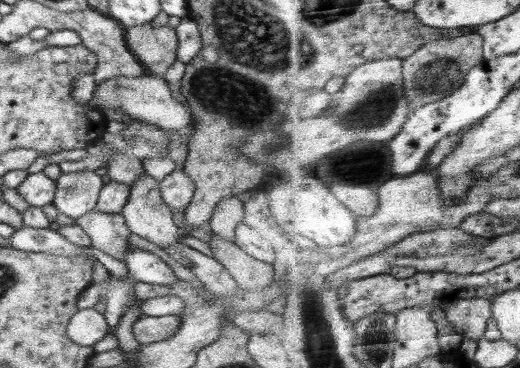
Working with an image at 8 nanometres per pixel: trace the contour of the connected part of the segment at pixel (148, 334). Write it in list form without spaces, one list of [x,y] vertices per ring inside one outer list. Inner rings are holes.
[[[142,315],[134,322],[132,335],[138,343],[144,346],[172,337],[180,328],[180,323],[179,315],[163,315],[162,317]]]

